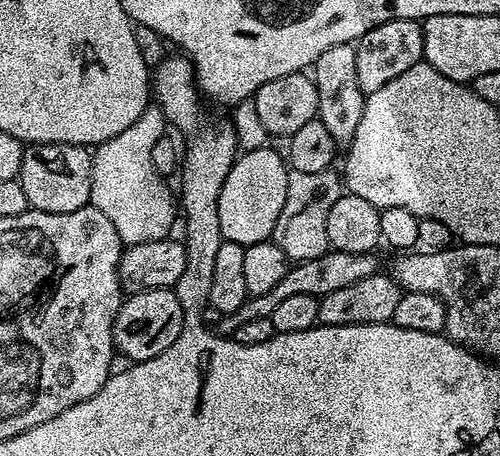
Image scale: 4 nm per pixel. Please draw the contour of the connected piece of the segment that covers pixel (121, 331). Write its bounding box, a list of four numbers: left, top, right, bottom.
[113,287,183,363]

